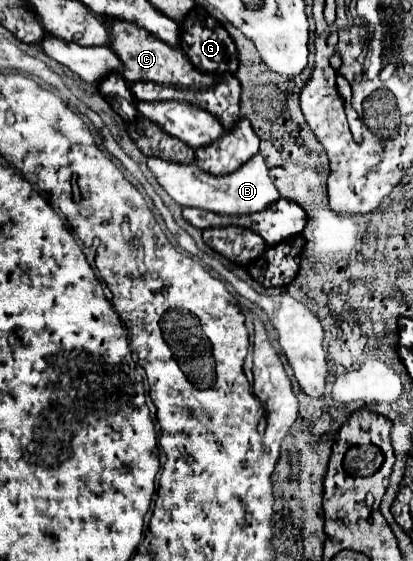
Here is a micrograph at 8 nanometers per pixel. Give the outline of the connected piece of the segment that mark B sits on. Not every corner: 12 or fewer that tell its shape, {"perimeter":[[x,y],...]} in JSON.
{"perimeter":[[260,154],[212,176],[156,156],[148,168],[182,208],[242,216],[280,198]]}

